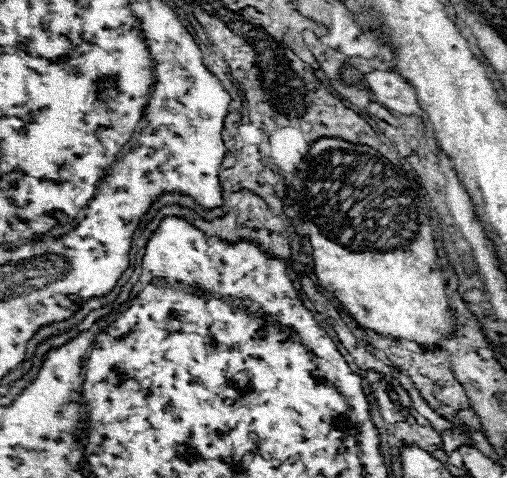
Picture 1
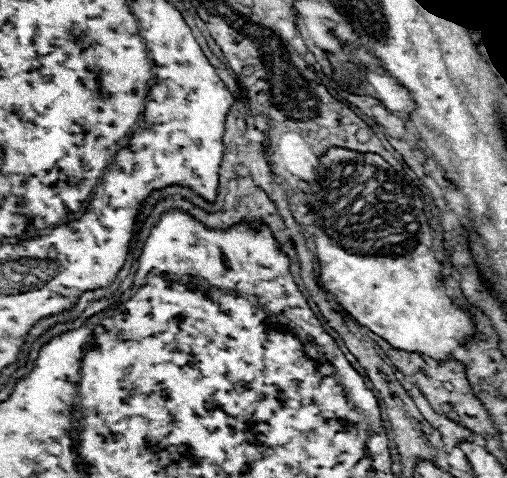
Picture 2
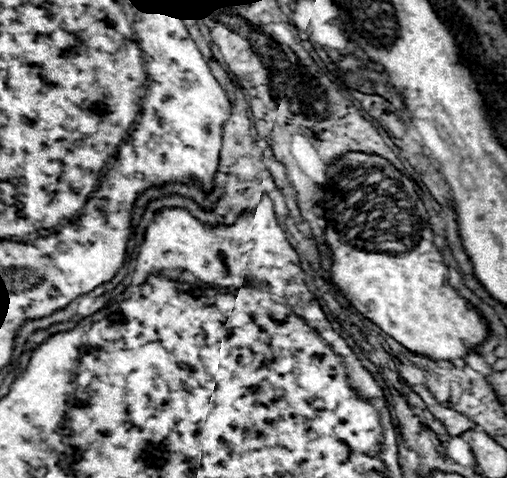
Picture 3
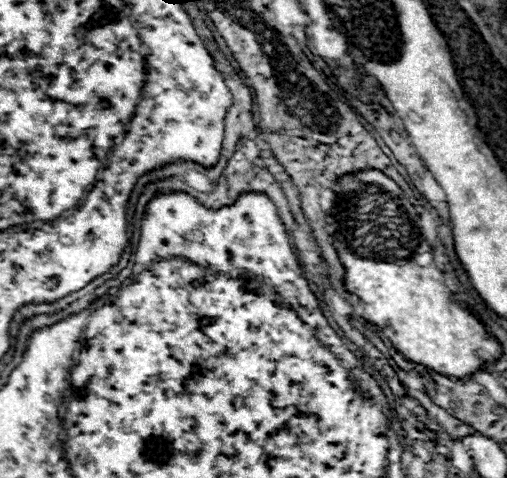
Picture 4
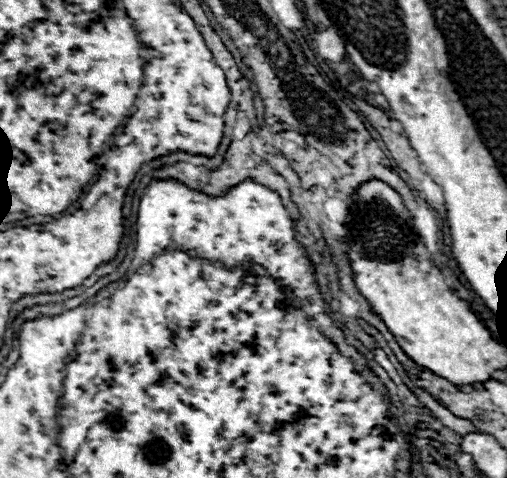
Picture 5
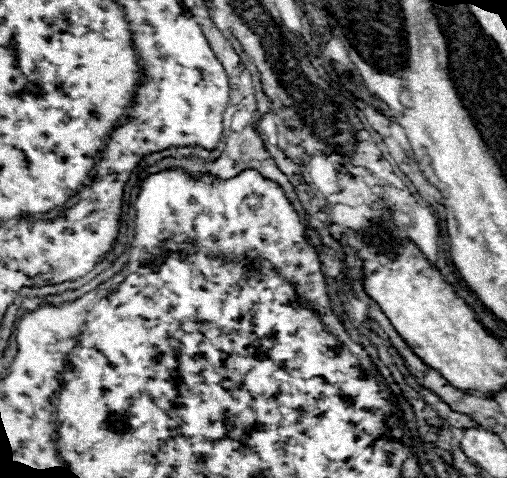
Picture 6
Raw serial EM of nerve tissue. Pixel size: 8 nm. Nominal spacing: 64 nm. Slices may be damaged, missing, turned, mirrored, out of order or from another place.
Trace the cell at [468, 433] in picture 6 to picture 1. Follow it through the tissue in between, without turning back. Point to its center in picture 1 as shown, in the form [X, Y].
[487, 474]

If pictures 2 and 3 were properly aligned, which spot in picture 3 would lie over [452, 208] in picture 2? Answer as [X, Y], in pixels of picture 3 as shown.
[454, 202]

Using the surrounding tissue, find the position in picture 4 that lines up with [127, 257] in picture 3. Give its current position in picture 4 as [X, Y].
[129, 251]

